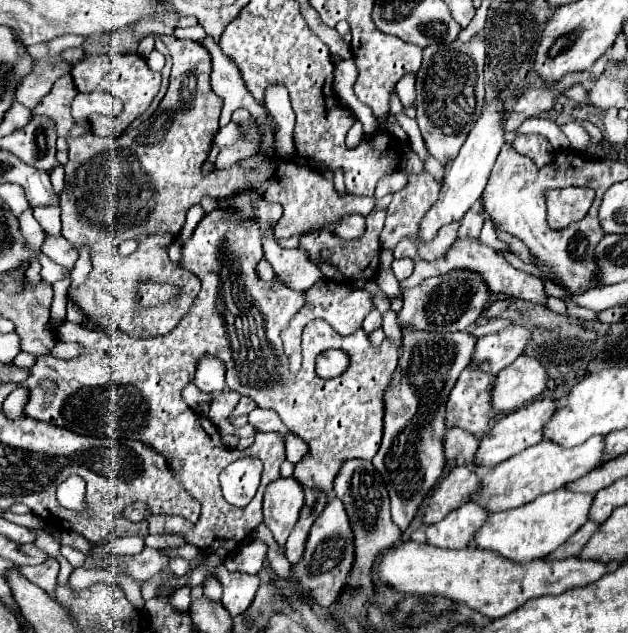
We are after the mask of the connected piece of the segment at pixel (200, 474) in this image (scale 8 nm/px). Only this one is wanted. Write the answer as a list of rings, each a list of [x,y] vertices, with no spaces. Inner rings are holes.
[[[238,207],[228,209],[214,209],[212,213],[206,213],[198,227],[194,229],[194,235],[182,243],[182,257],[180,267],[194,271],[198,279],[202,281],[202,289],[198,297],[194,299],[194,305],[190,307],[190,313],[178,323],[176,329],[172,329],[166,335],[154,335],[154,337],[132,337],[126,335],[126,331],[104,331],[104,329],[90,329],[86,325],[70,323],[66,321],[58,329],[60,341],[78,341],[86,347],[86,355],[76,359],[38,359],[36,365],[30,369],[28,377],[20,383],[20,387],[28,389],[30,399],[24,407],[26,417],[54,423],[58,427],[66,427],[74,433],[90,435],[90,437],[114,437],[114,439],[138,439],[146,445],[154,447],[160,455],[166,457],[170,467],[174,469],[174,475],[178,481],[202,503],[200,519],[194,527],[184,529],[184,535],[188,537],[190,545],[196,545],[204,553],[220,553],[228,555],[234,551],[240,541],[244,541],[260,523],[262,523],[262,504],[266,485],[280,477],[280,465],[286,461],[286,451],[282,437],[278,433],[258,433],[252,447],[244,451],[228,449],[222,443],[222,437],[214,423],[208,417],[196,415],[180,397],[182,387],[188,379],[194,377],[194,363],[200,355],[210,353],[220,357],[226,363],[226,383],[240,395],[252,397],[258,407],[274,409],[282,423],[294,431],[300,439],[308,443],[308,453],[302,457],[302,461],[296,465],[298,479],[306,483],[312,491],[318,491],[326,495],[330,501],[332,497],[332,485],[334,477],[338,475],[342,463],[350,459],[372,459],[380,447],[382,439],[382,415],[384,415],[384,393],[386,387],[390,387],[390,379],[398,367],[398,349],[384,341],[380,347],[372,347],[368,343],[368,335],[358,329],[352,335],[338,335],[330,323],[314,319],[310,321],[302,331],[302,369],[294,375],[288,371],[286,355],[282,349],[282,331],[286,329],[286,323],[290,317],[294,317],[300,307],[304,307],[306,297],[302,291],[292,291],[284,287],[276,287],[274,283],[262,283],[256,279],[254,267],[262,259],[262,243],[260,243],[260,229],[258,221],[254,217],[242,217]],[[328,349],[344,349],[350,355],[350,367],[340,376],[331,380],[322,379],[316,375],[314,361],[320,353]],[[40,379],[52,379],[56,381],[56,391],[52,395],[44,395],[38,389]],[[246,456],[258,457],[264,463],[262,483],[253,500],[244,508],[234,507],[226,503],[222,497],[222,489],[218,483],[218,473],[232,461]]]

